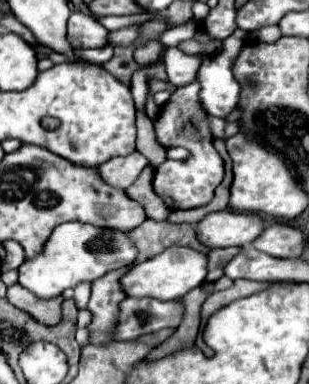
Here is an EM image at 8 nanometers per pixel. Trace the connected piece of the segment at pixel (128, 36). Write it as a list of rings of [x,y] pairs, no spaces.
[[[131,25],[131,27],[125,27],[125,29],[117,29],[117,31],[111,31],[109,33],[109,43],[111,45],[131,45],[141,33],[141,25]]]

